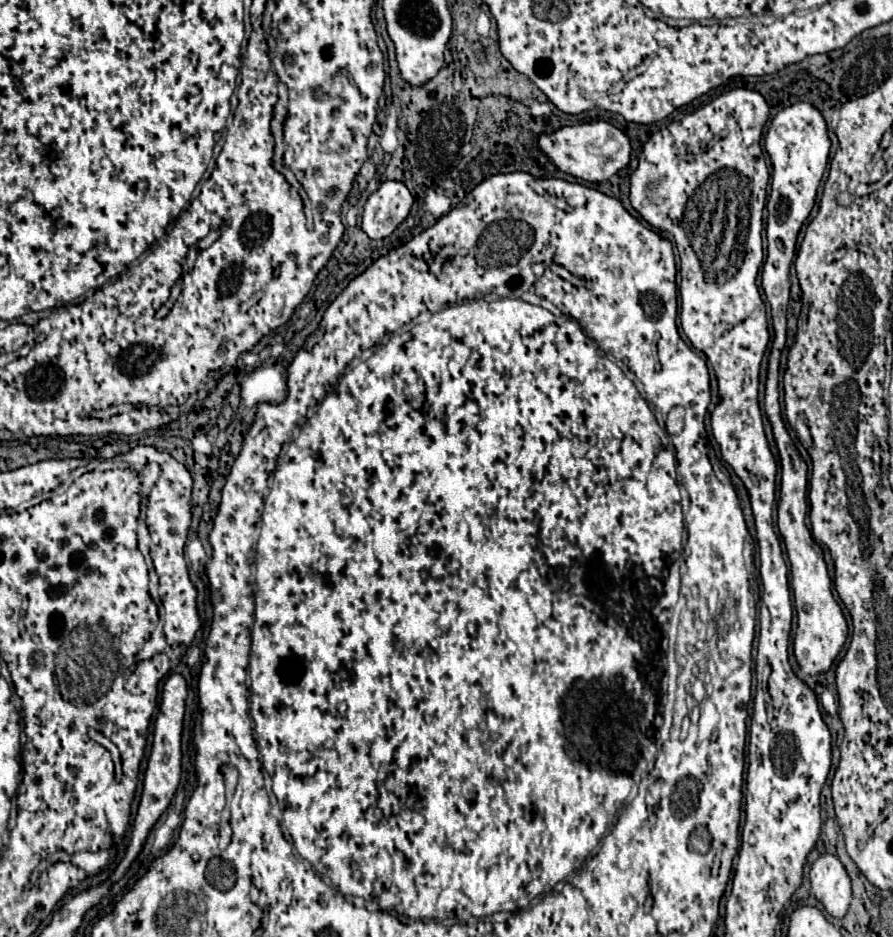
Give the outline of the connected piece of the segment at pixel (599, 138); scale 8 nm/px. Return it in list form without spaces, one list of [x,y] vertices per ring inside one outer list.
[[[588,122],[578,126],[566,126],[556,130],[554,134],[548,136],[542,134],[538,146],[562,172],[586,182],[604,182],[612,178],[618,170],[628,166],[632,150],[628,136],[610,122]]]

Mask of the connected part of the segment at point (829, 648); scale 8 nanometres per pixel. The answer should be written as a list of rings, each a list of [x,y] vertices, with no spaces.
[[[780,326],[776,330],[772,352],[770,352],[770,364],[768,364],[768,380],[766,380],[766,400],[764,410],[768,414],[768,420],[772,424],[774,440],[778,446],[780,466],[782,466],[782,488],[780,488],[780,502],[778,502],[778,530],[784,538],[786,552],[790,563],[790,586],[794,599],[797,628],[794,635],[794,656],[800,664],[802,672],[818,676],[832,668],[836,656],[844,648],[844,642],[848,638],[848,624],[846,618],[838,606],[838,602],[832,596],[832,578],[826,570],[826,562],[822,556],[822,548],[812,538],[808,526],[806,526],[806,512],[808,512],[808,466],[800,458],[780,414],[780,392],[778,392],[778,368],[780,368],[780,354],[786,346],[786,330]]]

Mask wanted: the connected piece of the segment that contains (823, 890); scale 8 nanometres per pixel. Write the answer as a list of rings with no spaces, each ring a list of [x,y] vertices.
[[[822,854],[810,866],[808,878],[816,900],[820,900],[834,918],[842,918],[852,900],[850,878],[842,862],[832,854]]]

